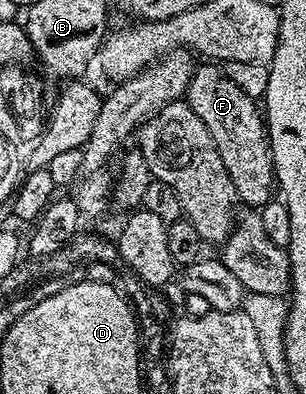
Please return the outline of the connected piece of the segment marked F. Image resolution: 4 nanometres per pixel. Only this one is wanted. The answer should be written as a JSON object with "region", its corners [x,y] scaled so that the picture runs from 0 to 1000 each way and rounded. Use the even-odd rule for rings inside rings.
{"region":[[[663,162],[641,173],[631,201],[618,201],[608,261],[644,302],[670,312],[683,343],[696,343],[722,414],[735,414],[735,434],[748,434],[748,454],[761,454],[771,503],[843,536],[882,515],[905,490],[899,416],[886,401],[886,360],[863,289],[850,269],[846,277],[833,269],[843,266],[837,249],[801,241],[801,231],[788,231],[788,221],[775,221],[775,211],[761,211],[761,201],[748,201],[712,162]]]}

